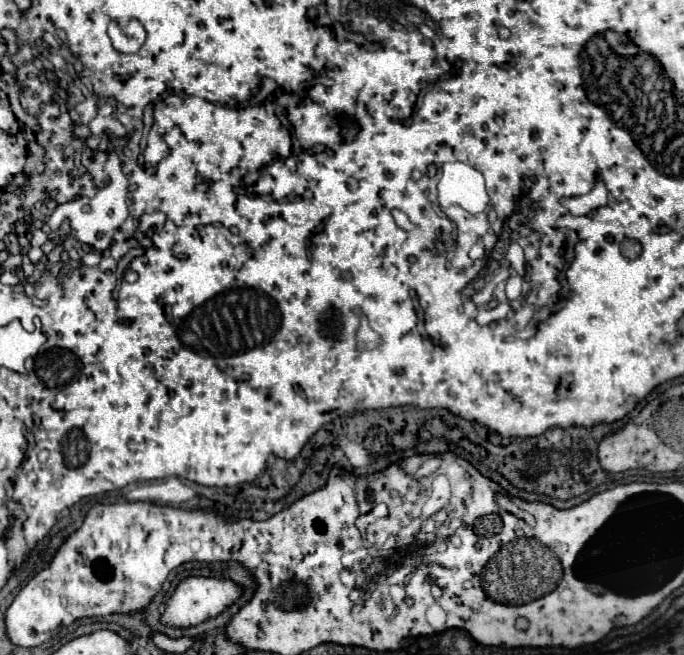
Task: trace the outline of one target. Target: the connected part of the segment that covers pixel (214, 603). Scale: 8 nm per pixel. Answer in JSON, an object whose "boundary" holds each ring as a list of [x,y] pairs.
{"boundary":[[[187,578],[183,580],[175,594],[171,596],[171,602],[165,606],[165,612],[161,620],[169,626],[179,626],[179,628],[189,628],[195,624],[205,622],[207,618],[213,618],[221,614],[229,604],[233,604],[241,596],[241,590],[235,586],[231,580],[221,580],[217,582],[215,578]]]}

